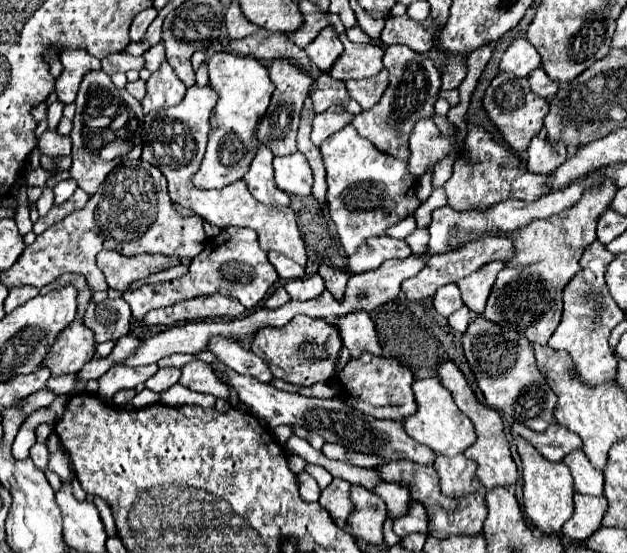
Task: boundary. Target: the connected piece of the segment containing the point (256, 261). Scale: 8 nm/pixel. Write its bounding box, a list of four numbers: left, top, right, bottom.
[124,227,278,321]

